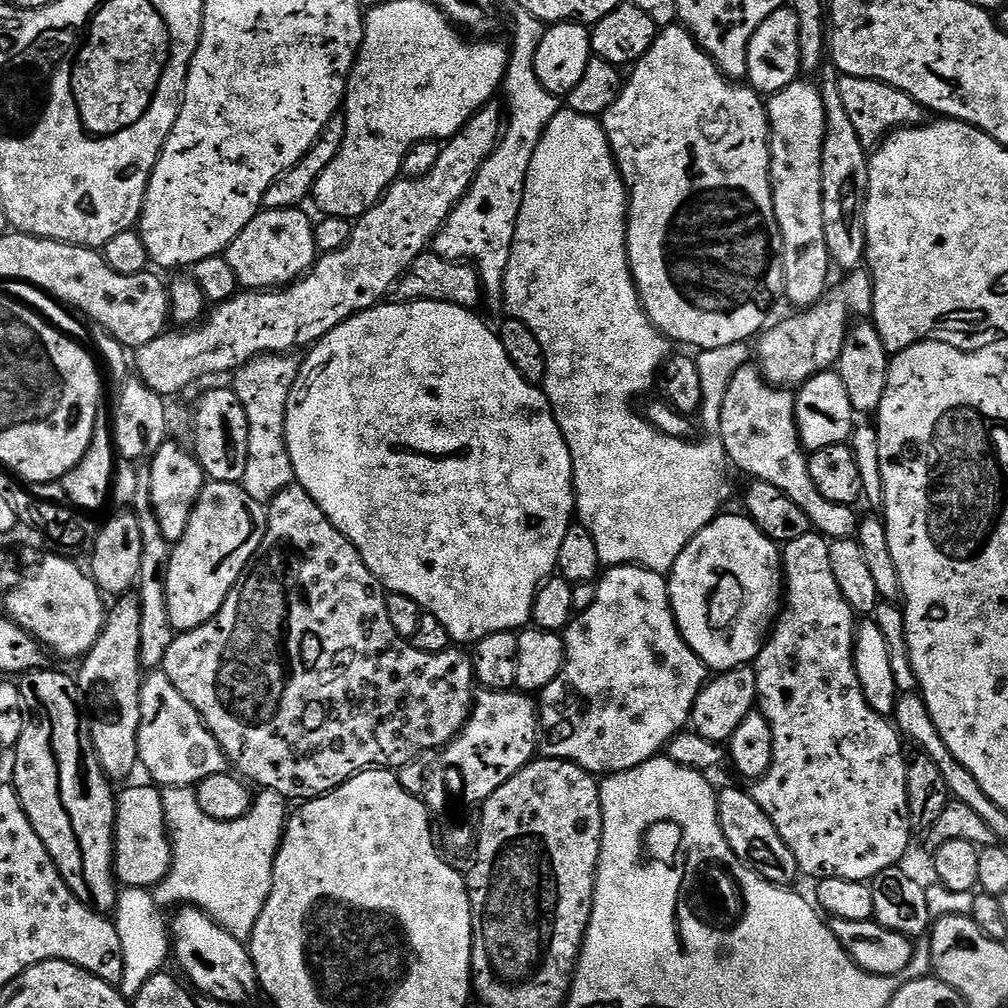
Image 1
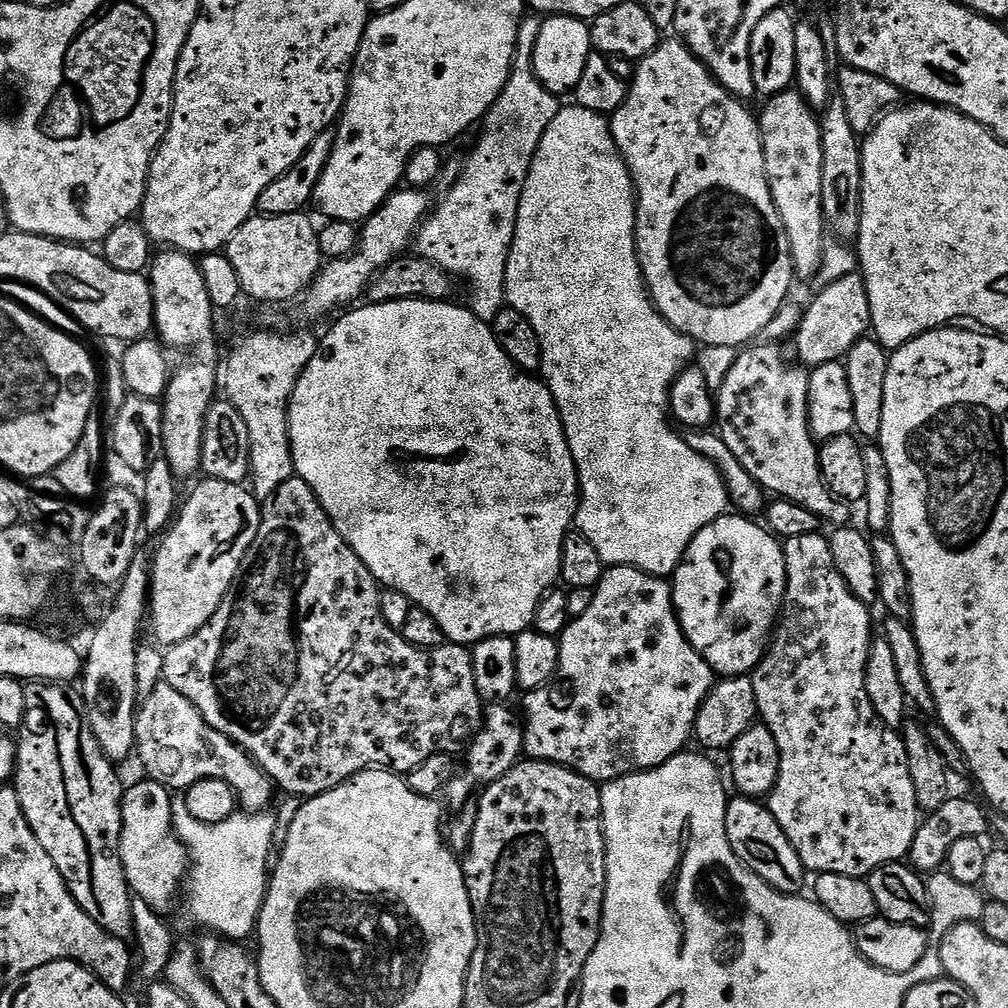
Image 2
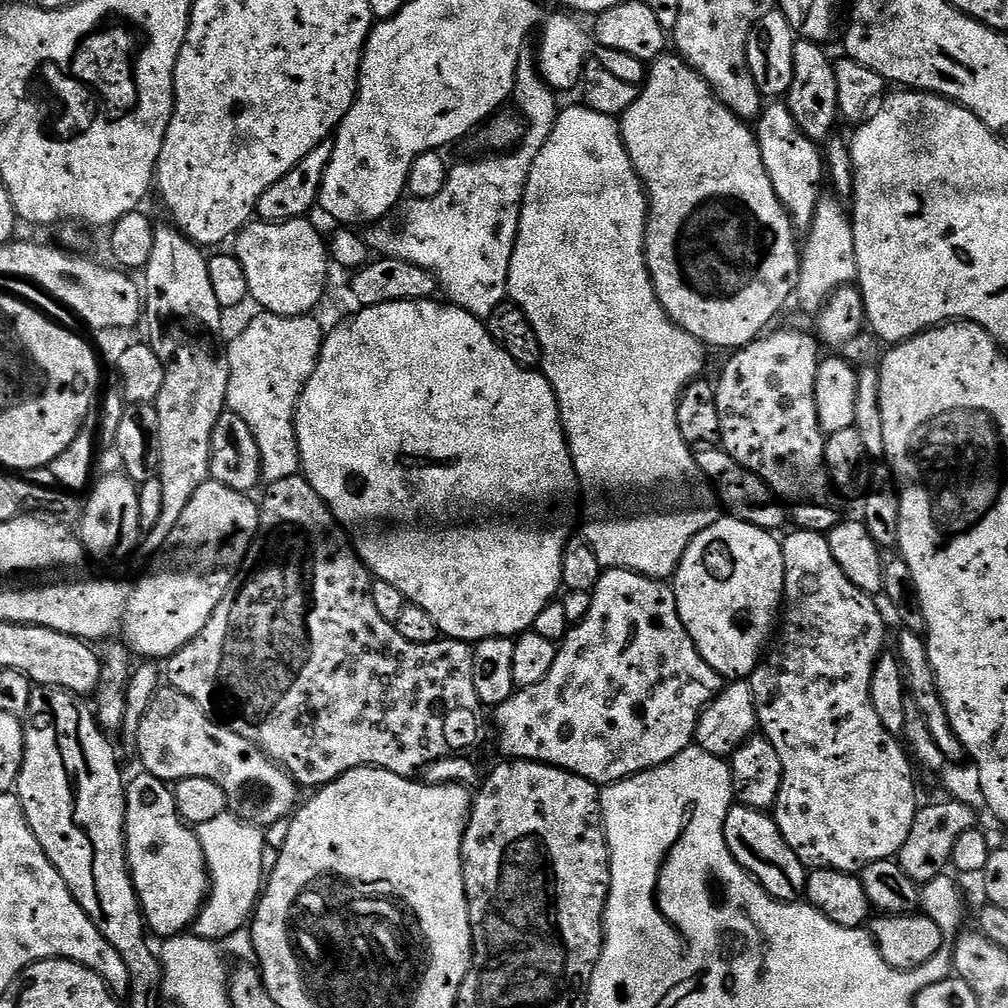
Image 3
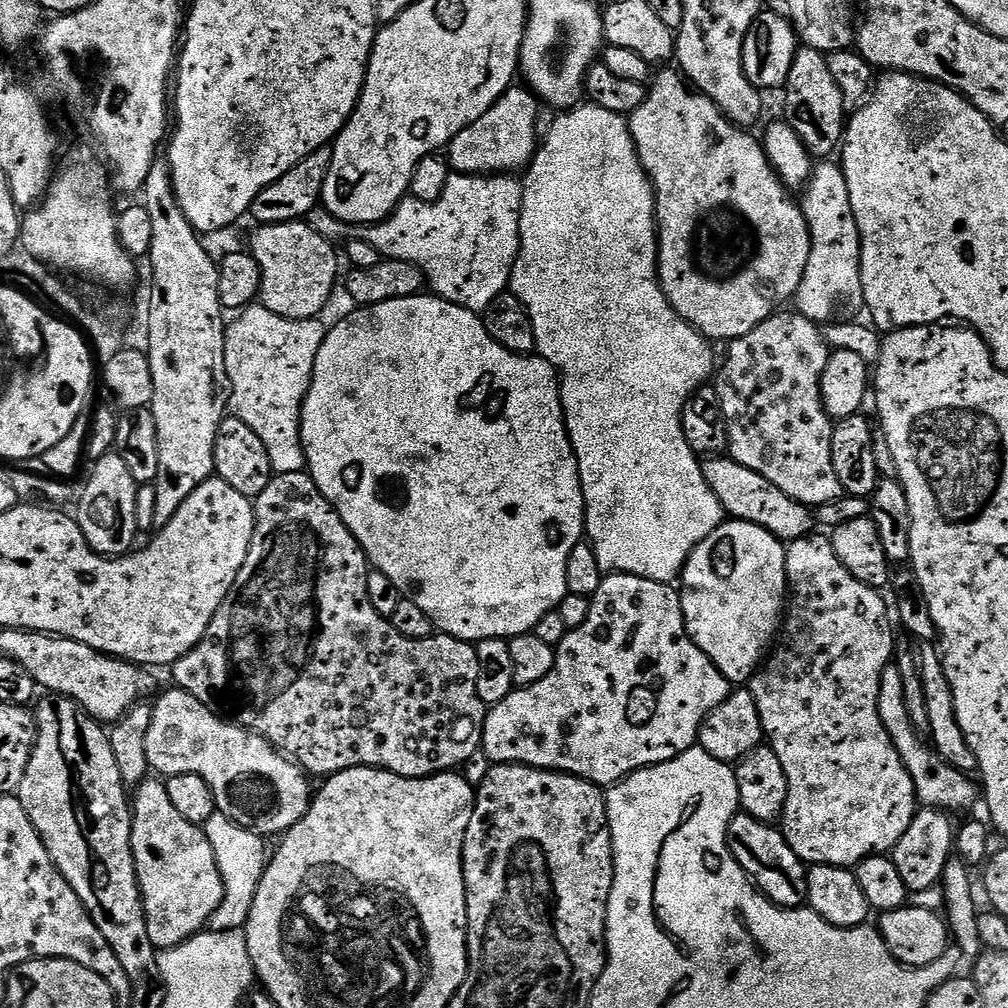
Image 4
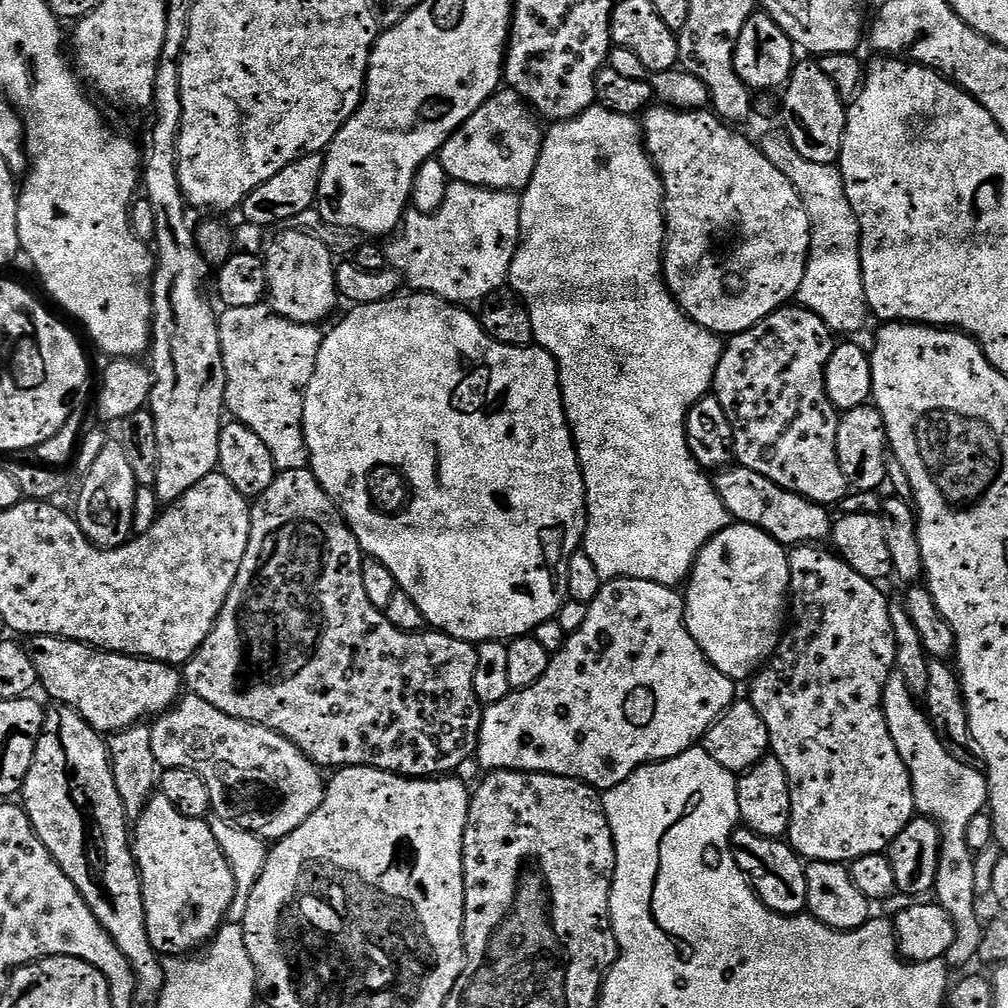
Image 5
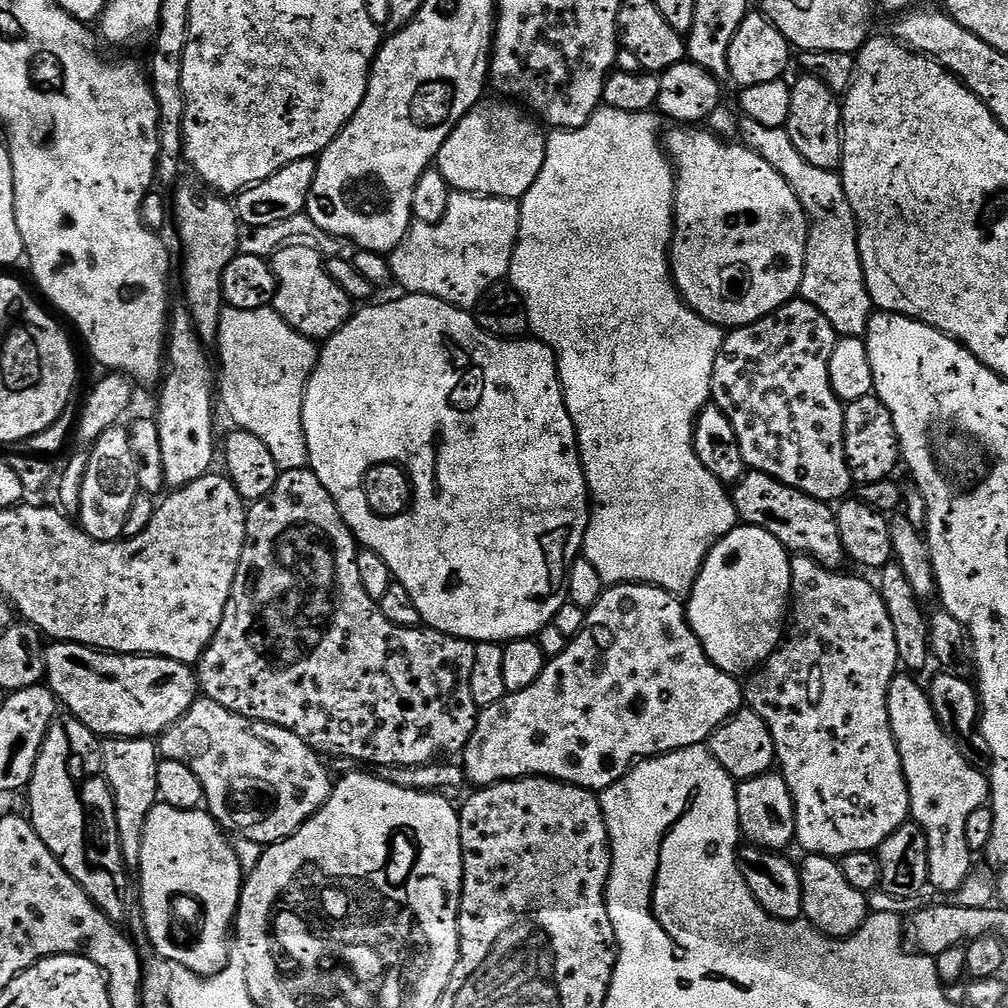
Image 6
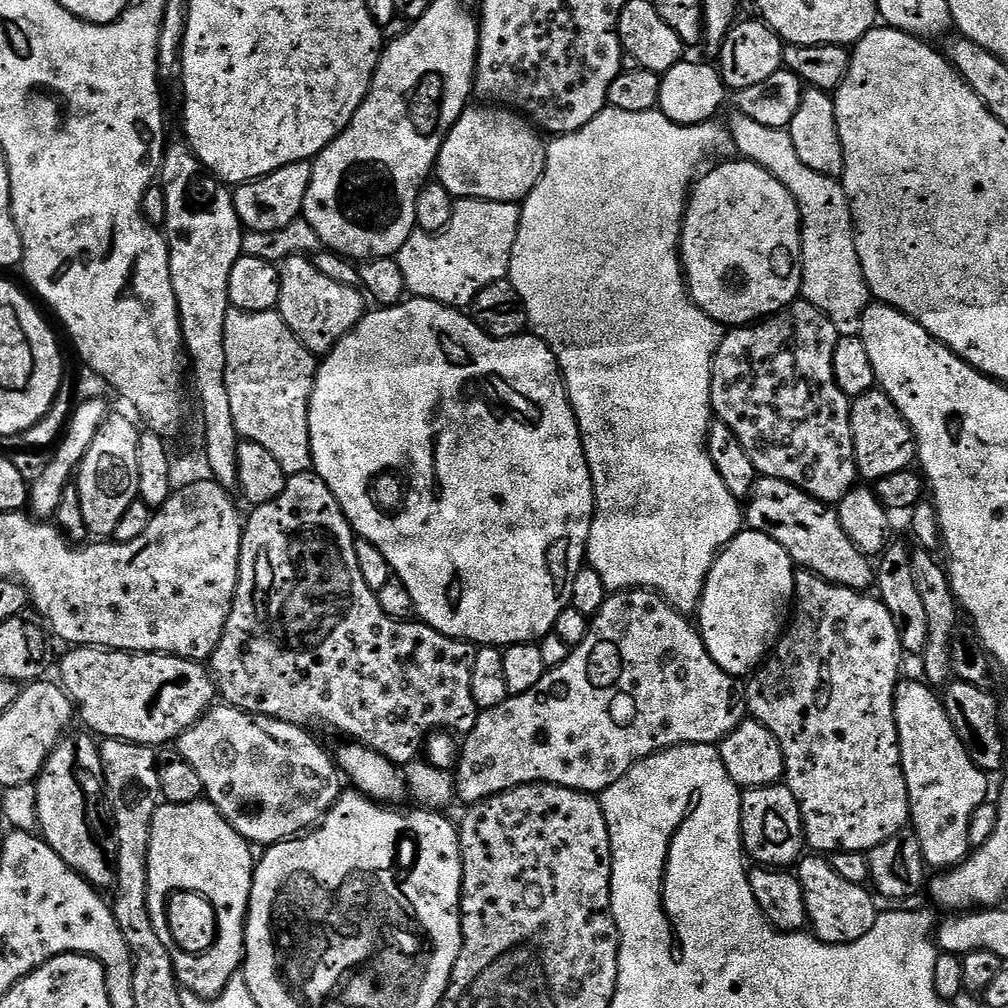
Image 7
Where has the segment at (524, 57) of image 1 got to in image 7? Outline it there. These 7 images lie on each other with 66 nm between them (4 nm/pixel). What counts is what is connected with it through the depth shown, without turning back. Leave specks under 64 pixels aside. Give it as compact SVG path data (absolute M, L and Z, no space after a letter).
M457 199L454 214L450 218L450 226L446 226L446 230L441 232L412 231L410 238L406 238L406 242L394 257L398 266L402 266L402 278L406 278L408 292L421 300L436 300L440 304L448 305L449 308L464 310L471 305L472 299L479 292L486 290L486 286L508 279L514 238L518 238L520 209L519 203Z

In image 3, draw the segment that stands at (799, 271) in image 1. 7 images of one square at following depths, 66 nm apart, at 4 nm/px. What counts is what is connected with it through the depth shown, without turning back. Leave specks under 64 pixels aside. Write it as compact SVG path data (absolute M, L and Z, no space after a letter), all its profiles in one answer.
M784 102L769 103L755 121L754 131L758 150L762 154L762 166L766 166L766 174L770 178L770 186L774 186L774 194L778 194L787 209L793 228L811 228L816 207L822 198L820 183L824 184L826 180L825 157L817 141L807 136Z

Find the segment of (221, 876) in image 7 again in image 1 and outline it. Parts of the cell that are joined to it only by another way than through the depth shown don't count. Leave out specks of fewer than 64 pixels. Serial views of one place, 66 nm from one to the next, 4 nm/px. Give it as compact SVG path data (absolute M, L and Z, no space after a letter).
M136 784L116 797L116 878L129 888L154 889L167 878L172 866L172 845L164 821L161 789Z

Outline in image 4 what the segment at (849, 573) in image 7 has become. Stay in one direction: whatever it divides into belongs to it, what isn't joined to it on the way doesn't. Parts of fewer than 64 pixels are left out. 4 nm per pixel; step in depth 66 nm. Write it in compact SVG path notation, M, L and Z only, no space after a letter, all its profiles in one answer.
M724 454L705 459L700 469L706 478L706 486L714 490L714 498L718 498L718 502L731 519L745 520L762 526L782 542L797 540L813 531L813 509L778 490L778 486L762 478L762 474L742 466L738 461Z

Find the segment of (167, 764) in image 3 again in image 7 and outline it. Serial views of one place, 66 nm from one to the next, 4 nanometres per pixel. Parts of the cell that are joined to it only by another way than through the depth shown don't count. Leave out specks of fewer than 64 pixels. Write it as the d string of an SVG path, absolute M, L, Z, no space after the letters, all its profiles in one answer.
M213 706L201 716L200 721L193 728L188 728L182 733L178 741L178 747L180 747L178 748L178 754L183 760L190 762L190 766L194 766L194 770L198 773L198 778L202 778L202 786L204 787L204 796L206 799L218 809L222 814L222 818L226 818L232 823L234 830L238 830L238 834L242 834L244 840L253 844L271 846L311 829L313 825L323 820L324 815L336 805L337 800L340 798L342 791L340 780L342 784L342 776L337 769L335 759L329 753L327 756L324 753L323 746L308 732L311 731L307 727L291 724L285 720L275 720L269 716L255 716L249 712L243 712L237 708L229 708L227 706Z

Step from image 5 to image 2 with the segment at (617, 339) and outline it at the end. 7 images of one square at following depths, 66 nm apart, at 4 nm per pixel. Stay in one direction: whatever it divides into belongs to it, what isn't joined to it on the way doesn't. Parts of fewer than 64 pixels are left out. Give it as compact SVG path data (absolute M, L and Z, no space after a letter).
M564 106L561 107L558 118L550 122L546 134L542 134L542 142L538 146L538 154L534 154L534 162L522 190L522 202L518 206L514 242L510 246L506 262L504 299L507 307L518 310L518 314L522 314L528 319L530 326L534 326L534 334L538 334L542 379L548 385L556 403L566 442L570 446L570 454L574 458L576 473L580 479L580 506L576 509L575 527L582 534L586 534L586 538L590 538L594 550L598 550L598 558L602 558L605 566L636 568L650 576L671 577L684 561L684 555L693 538L703 528L710 526L710 522L725 515L729 511L730 501L720 472L707 458L690 450L683 435L670 423L668 390L676 377L693 363L692 355L698 348L689 336L666 322L666 318L657 310L648 294L644 273L640 271L640 260L636 257L636 187L632 184L630 170L612 137L612 125L608 116L599 116L594 110Z

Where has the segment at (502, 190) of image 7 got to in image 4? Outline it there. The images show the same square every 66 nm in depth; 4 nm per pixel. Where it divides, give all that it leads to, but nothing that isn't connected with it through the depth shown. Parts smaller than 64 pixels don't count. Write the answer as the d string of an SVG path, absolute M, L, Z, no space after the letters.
M527 87L507 88L478 122L470 122L470 126L449 142L446 149L449 165L455 171L468 172L471 176L516 174L519 168L520 171L527 169L538 147L536 119L540 116L539 107L541 105Z

